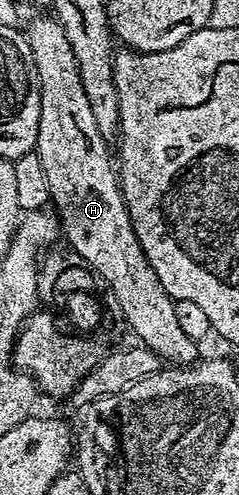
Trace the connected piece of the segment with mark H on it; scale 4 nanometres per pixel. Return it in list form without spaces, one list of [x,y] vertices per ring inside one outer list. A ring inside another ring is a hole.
[[[47,16],[32,19],[30,27],[25,27],[24,33],[26,43],[32,52],[40,88],[40,124],[36,153],[40,156],[40,164],[44,164],[44,176],[48,176],[50,202],[58,215],[61,233],[70,241],[67,242],[69,249],[77,252],[99,279],[102,277],[106,281],[109,293],[116,300],[120,300],[124,322],[130,325],[131,332],[138,337],[135,339],[141,345],[156,352],[166,364],[193,364],[199,361],[199,343],[193,342],[180,329],[180,323],[176,321],[175,301],[168,296],[168,292],[164,292],[160,276],[156,276],[152,264],[148,264],[140,248],[140,240],[132,228],[130,214],[126,210],[126,201],[122,198],[115,163],[114,166],[110,163],[108,142],[96,128],[95,117],[80,80],[80,70],[76,68],[76,56],[72,56],[72,48],[68,44],[68,36],[64,36],[64,28],[58,23],[57,18]]]

